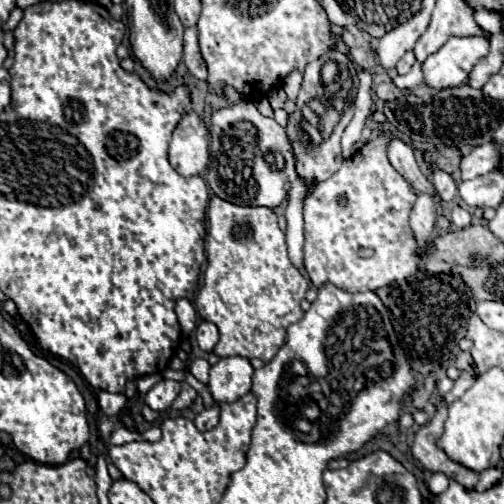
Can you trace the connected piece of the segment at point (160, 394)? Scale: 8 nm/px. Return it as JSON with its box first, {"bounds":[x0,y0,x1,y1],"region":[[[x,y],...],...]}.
{"bounds":[146,380,180,412],"region":[[[162,380],[146,394],[146,404],[156,412],[164,412],[164,410],[168,410],[172,406],[178,392],[180,392],[180,382]]]}

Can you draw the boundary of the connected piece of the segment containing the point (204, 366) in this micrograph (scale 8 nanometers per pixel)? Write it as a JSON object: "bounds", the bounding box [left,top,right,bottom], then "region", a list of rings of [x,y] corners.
{"bounds":[190,358,210,384],"region":[[[194,358],[192,364],[190,364],[190,372],[196,380],[200,380],[202,384],[208,382],[208,370],[210,370],[210,364],[204,360],[204,358]]]}

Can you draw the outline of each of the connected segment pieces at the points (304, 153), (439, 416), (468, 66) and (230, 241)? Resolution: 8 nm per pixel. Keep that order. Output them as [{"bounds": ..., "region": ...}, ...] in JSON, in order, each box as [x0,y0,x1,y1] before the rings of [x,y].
[{"bounds":[286,90,354,196],"region":[[[350,90],[350,102],[344,108],[344,114],[340,114],[338,124],[334,126],[332,134],[328,136],[328,142],[324,142],[324,146],[312,146],[312,150],[304,150],[304,146],[300,146],[300,132],[294,128],[286,128],[288,130],[288,138],[292,142],[292,150],[294,150],[294,158],[296,158],[296,172],[298,178],[302,182],[306,182],[306,196],[310,194],[310,190],[330,178],[342,164],[342,148],[340,148],[340,138],[342,132],[346,130],[346,126],[352,120],[354,108],[352,108],[352,96],[354,92]]]},{"bounds":[412,404,478,488],"region":[[[438,404],[434,418],[416,432],[416,438],[414,438],[414,444],[412,444],[412,456],[424,468],[428,468],[432,472],[444,472],[444,474],[448,474],[448,478],[456,478],[456,482],[460,482],[462,486],[474,488],[478,484],[478,472],[454,462],[436,444],[438,438],[442,436],[442,432],[444,432],[446,416],[448,416],[446,406]]]},{"bounds":[422,36,490,90],"region":[[[452,36],[422,64],[424,82],[438,90],[460,86],[488,50],[490,42],[486,36]]]},{"bounds":[194,196,308,362],"region":[[[212,196],[208,206],[208,220],[210,220],[210,230],[206,238],[208,266],[204,272],[204,286],[198,290],[194,304],[198,314],[204,320],[214,322],[220,330],[220,340],[212,352],[218,358],[242,356],[270,362],[284,344],[284,330],[288,328],[288,324],[298,322],[304,316],[300,300],[304,300],[306,296],[308,280],[290,262],[284,232],[278,228],[276,214],[270,208],[236,206],[218,196]]]}]

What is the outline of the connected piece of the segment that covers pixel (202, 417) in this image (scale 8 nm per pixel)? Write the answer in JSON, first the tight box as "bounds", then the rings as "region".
{"bounds":[194,404,220,432],"region":[[[218,404],[214,406],[214,408],[208,408],[208,410],[202,410],[196,418],[194,418],[194,424],[196,424],[196,428],[200,430],[200,432],[204,432],[204,430],[212,430],[216,424],[218,424],[218,414],[220,414],[220,410],[218,410]]]}

